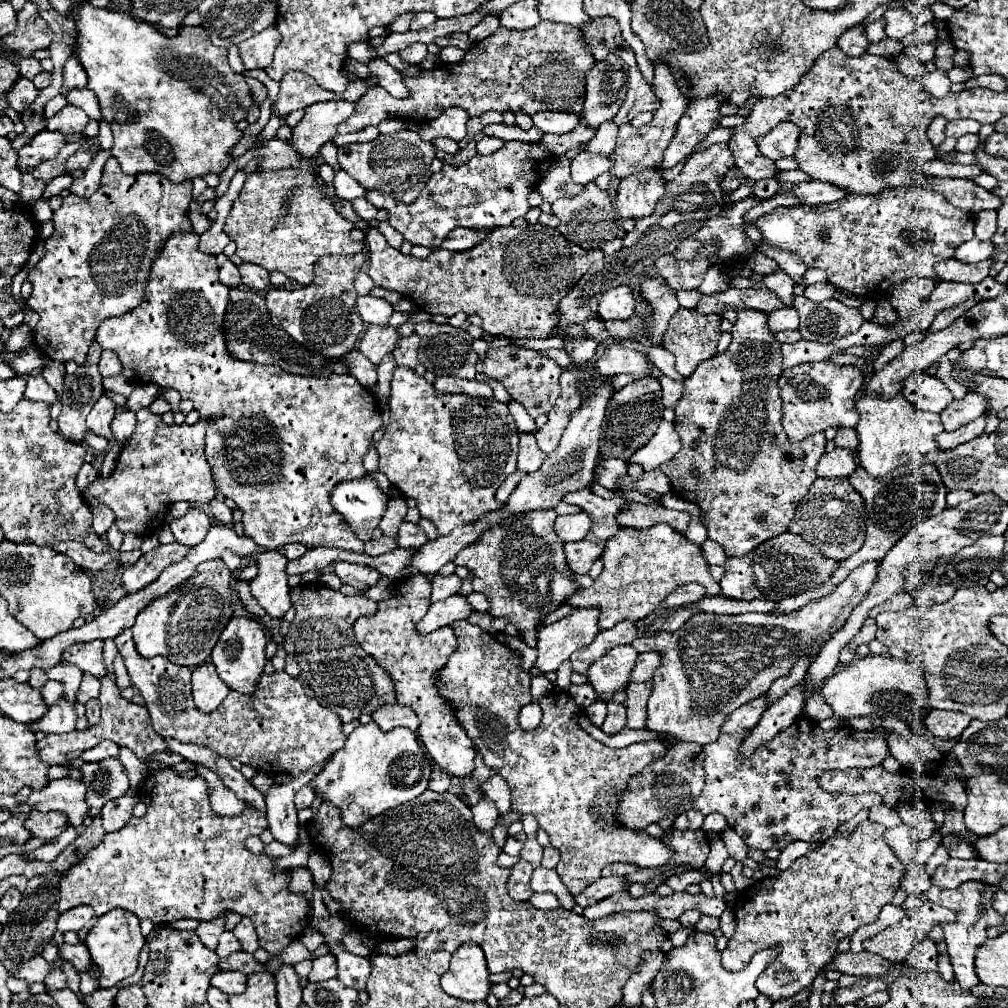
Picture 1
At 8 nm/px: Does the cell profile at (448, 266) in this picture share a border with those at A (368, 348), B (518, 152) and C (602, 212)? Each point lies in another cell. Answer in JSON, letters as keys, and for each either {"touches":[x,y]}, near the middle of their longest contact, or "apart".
{"A":{"touches":[425,312]},"B":{"touches":[500,226]},"C":{"touches":[574,243]}}

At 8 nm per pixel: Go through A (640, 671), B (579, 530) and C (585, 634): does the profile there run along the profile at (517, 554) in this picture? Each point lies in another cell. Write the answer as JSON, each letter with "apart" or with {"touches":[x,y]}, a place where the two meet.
{"A":"apart","B":{"touches":[555,532]},"C":{"touches":[536,636]}}

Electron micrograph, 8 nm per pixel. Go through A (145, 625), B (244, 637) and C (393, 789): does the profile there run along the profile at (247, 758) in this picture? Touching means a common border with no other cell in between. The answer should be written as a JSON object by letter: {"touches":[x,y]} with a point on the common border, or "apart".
{"A":{"touches":[156,655]},"B":{"touches":[252,689]},"C":{"touches":[337,750]}}

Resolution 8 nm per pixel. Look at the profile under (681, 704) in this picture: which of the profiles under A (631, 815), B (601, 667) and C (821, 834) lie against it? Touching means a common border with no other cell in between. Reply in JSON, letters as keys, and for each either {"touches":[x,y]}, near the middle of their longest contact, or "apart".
{"A":{"touches":[690,741]},"B":{"touches":[634,648]},"C":{"touches":[712,741]}}

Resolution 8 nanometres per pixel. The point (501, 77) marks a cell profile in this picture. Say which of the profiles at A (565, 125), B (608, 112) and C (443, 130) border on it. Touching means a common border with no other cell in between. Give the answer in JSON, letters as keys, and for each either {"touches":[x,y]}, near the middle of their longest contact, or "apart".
{"A":{"touches":[555,111]},"B":{"touches":[585,88]},"C":{"touches":[448,108]}}

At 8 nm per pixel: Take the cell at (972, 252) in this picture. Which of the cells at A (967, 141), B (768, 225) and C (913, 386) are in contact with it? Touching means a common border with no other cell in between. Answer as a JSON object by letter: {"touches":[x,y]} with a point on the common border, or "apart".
{"A":"apart","B":{"touches":[960,245]},"C":"apart"}

